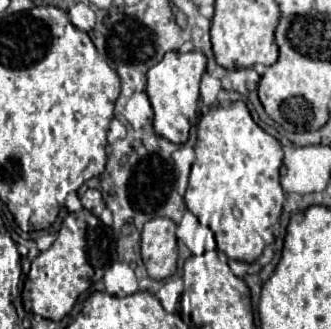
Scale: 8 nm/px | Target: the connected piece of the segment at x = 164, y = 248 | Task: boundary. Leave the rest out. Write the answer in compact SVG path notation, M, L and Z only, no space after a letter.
M171 218L149 220L140 238L140 256L153 280L165 280L177 270L177 238Z

